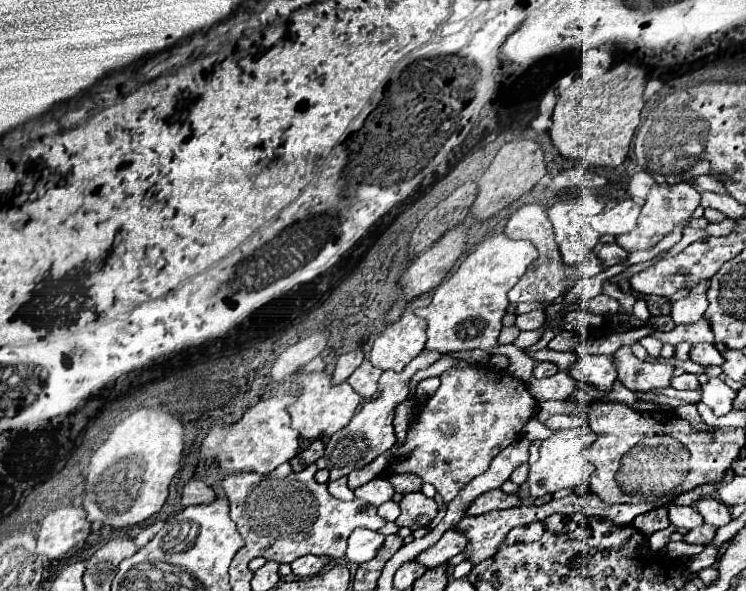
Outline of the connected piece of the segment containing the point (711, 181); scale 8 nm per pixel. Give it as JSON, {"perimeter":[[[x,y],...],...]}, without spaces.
{"perimeter":[[[711,176],[695,177],[691,183],[692,187],[699,193],[710,191],[714,193],[728,194],[722,182]]]}

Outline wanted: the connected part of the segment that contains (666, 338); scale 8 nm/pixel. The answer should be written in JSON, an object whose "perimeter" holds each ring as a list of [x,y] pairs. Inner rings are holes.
{"perimeter":[[[706,317],[698,319],[696,323],[684,323],[684,325],[676,325],[672,331],[660,332],[655,331],[651,336],[662,341],[662,343],[672,343],[678,345],[682,341],[690,341],[692,345],[696,343],[714,343],[714,333],[710,329],[710,321],[706,321]]]}

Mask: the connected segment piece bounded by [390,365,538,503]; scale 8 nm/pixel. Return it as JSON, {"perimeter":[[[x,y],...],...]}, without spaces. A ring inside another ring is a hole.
{"perimeter":[[[482,365],[448,369],[440,375],[440,381],[440,389],[424,403],[416,427],[408,431],[406,443],[390,449],[392,455],[404,457],[390,471],[422,477],[422,481],[432,483],[444,501],[450,503],[468,481],[490,467],[490,461],[506,445],[520,437],[524,423],[536,413],[538,403],[520,379]]]}

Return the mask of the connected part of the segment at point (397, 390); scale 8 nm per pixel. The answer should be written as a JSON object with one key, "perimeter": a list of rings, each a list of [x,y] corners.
{"perimeter":[[[422,349],[422,353],[418,353],[418,357],[414,357],[410,361],[410,365],[406,365],[406,369],[402,369],[400,373],[396,371],[384,371],[382,377],[380,377],[380,397],[370,401],[370,403],[364,403],[362,409],[350,419],[350,423],[340,429],[338,433],[334,433],[330,439],[328,439],[328,445],[326,445],[326,453],[324,453],[324,459],[328,463],[328,471],[330,471],[330,481],[332,479],[338,479],[342,475],[348,475],[350,471],[354,469],[362,469],[364,465],[372,463],[378,455],[386,453],[394,443],[396,443],[396,433],[394,433],[394,425],[392,425],[392,419],[394,419],[394,409],[408,397],[410,393],[410,387],[408,383],[412,381],[414,373],[420,371],[420,369],[426,369],[430,367],[432,363],[436,363],[442,355],[438,351],[428,351],[428,349]]]}

